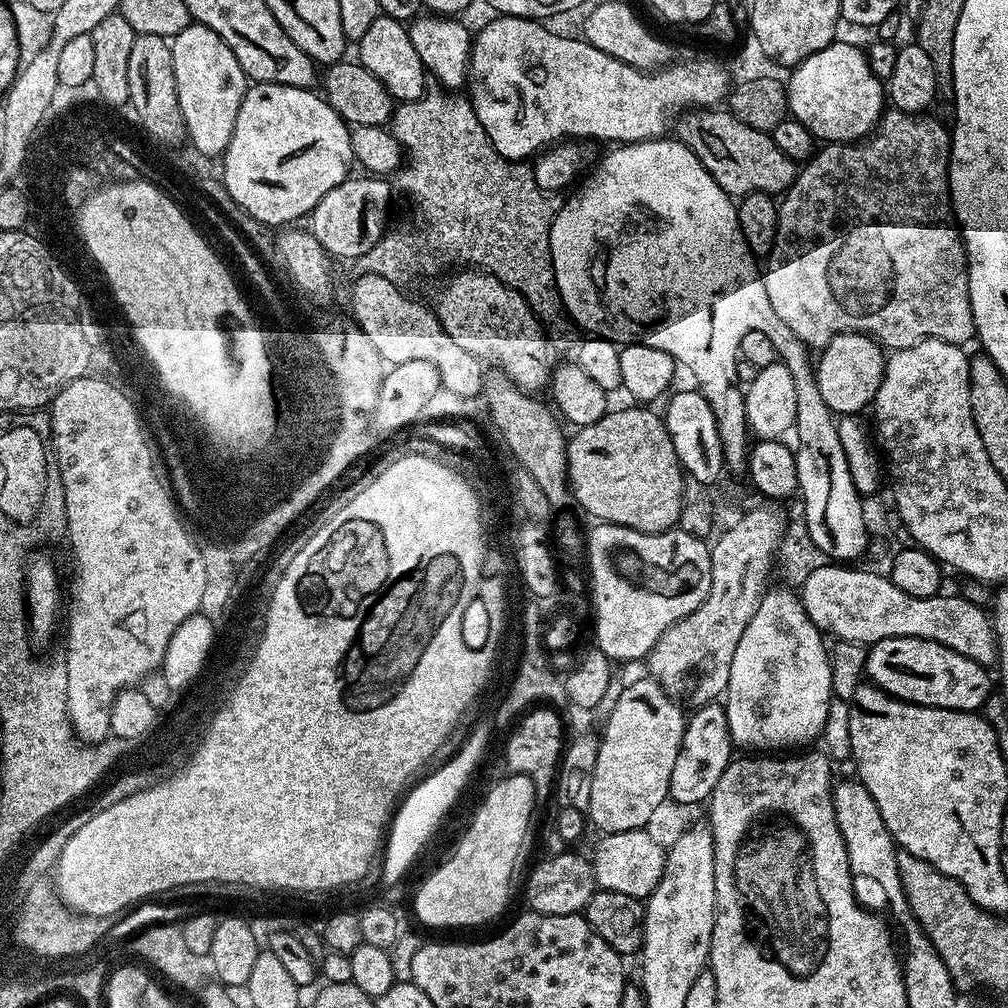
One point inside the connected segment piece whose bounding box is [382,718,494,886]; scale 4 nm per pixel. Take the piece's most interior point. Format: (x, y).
(417, 817)

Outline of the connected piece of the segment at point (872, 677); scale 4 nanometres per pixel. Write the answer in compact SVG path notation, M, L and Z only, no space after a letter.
M886 638L871 645L864 671L867 679L889 696L931 708L974 712L983 709L994 692L989 669L938 642L922 638Z

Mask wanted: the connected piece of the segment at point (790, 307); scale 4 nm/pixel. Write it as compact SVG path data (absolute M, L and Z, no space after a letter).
M888 110L880 117L880 123L876 125L874 134L867 138L857 140L850 144L830 144L825 143L813 155L812 159L807 161L797 171L796 178L792 184L783 193L782 199L778 204L776 213L776 241L772 247L772 253L766 258L768 269L763 269L764 285L766 286L766 298L770 298L770 306L774 306L774 314L777 321L781 325L785 324L798 339L804 344L809 344L815 350L823 350L834 337L843 332L861 332L863 336L871 336L877 344L888 350L897 348L909 348L923 340L941 340L942 342L950 342L951 344L967 345L967 340L970 341L975 337L976 327L974 326L974 314L970 310L970 278L968 277L968 256L964 253L964 238L960 235L960 229L956 223L956 213L952 211L952 192L948 188L948 158L950 155L950 132L947 127L943 128L936 120L931 120L928 114L912 115L910 113L899 112L897 110Z

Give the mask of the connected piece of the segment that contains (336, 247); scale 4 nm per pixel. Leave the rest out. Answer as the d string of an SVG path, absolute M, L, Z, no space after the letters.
M359 174L343 180L326 194L310 213L310 231L329 257L355 262L366 254L390 228L388 207L392 204L393 185L375 175Z

